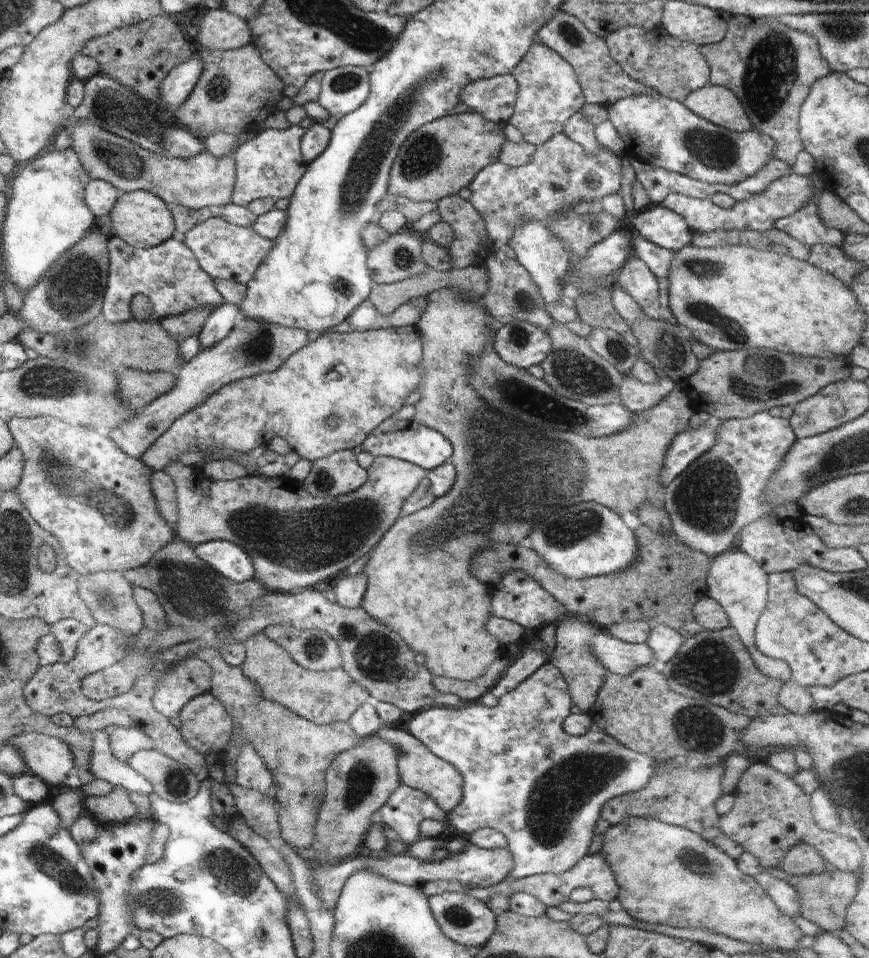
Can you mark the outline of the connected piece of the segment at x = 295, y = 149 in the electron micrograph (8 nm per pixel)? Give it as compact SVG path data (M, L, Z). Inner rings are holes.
M290 125L284 130L262 130L255 138L244 142L234 152L236 184L234 184L230 202L246 207L256 199L290 198L296 184L307 169L301 152L301 138L304 133L305 129L300 125Z

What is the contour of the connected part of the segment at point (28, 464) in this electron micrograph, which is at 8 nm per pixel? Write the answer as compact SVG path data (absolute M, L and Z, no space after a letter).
M41 416L40 418L13 418L8 420L7 424L12 430L13 438L16 441L16 447L22 450L25 456L25 470L22 475L21 482L18 483L18 492L21 493L22 501L25 502L26 508L33 515L34 520L38 522L46 530L46 532L53 533L54 536L62 542L62 552L64 552L64 560L70 560L70 568L74 568L80 574L88 574L90 572L102 572L102 570L118 570L129 571L138 567L144 567L148 564L153 556L157 554L158 550L175 538L175 530L166 524L159 512L156 512L154 506L154 498L150 492L150 468L146 468L142 464L142 459L131 457L129 453L122 452L117 444L108 437L103 430L91 427L79 427L78 425L71 425L60 419Z

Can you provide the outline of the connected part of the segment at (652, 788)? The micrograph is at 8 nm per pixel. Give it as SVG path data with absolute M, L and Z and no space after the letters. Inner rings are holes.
M715 762L710 770L692 770L690 764L678 766L668 770L666 766L656 768L654 776L648 780L648 784L638 790L638 792L628 792L621 794L612 800L608 800L602 808L601 818L611 825L624 822L625 818L654 819L671 825L678 825L708 840L722 852L726 852L732 860L737 860L745 851L742 844L730 840L722 830L720 830L720 815L716 812L716 802L718 798L724 796L722 788L722 778L724 778L723 764Z

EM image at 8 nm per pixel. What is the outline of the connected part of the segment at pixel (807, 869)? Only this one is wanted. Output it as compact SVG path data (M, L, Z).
M798 843L786 852L780 868L791 875L822 874L822 868L828 866L816 848L806 843Z

